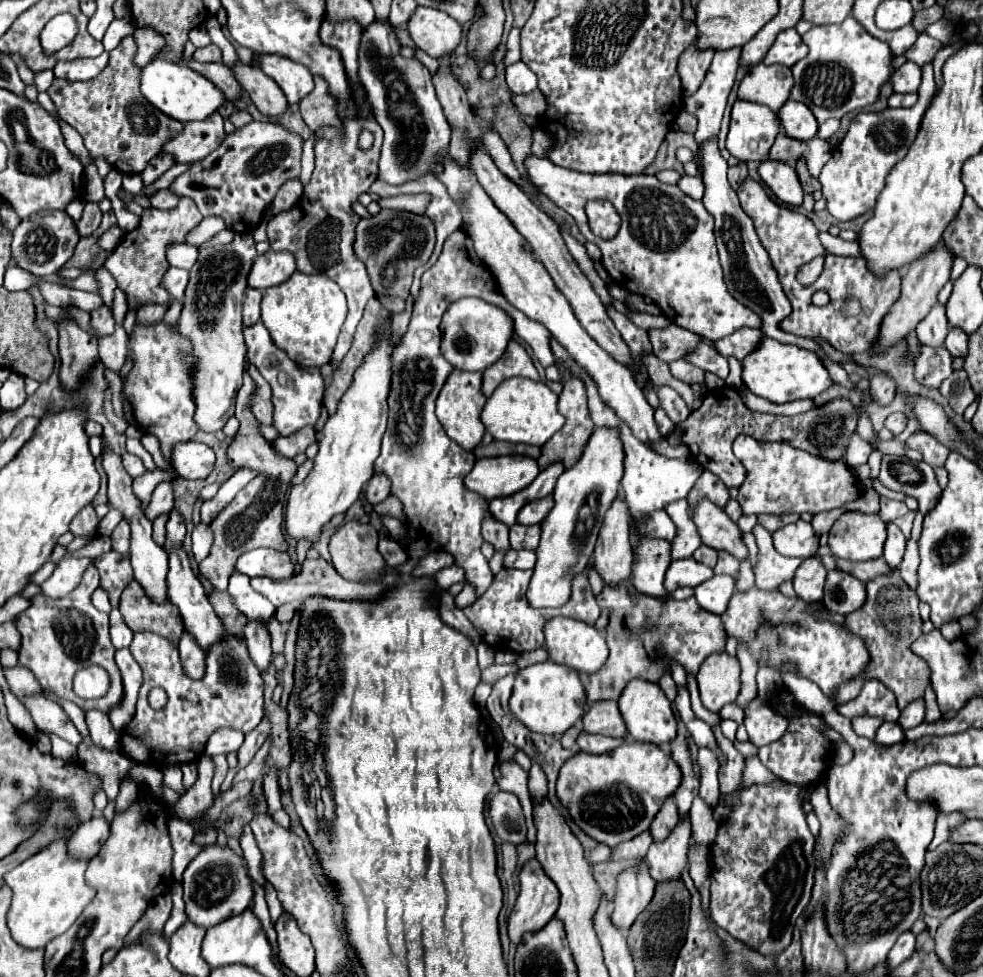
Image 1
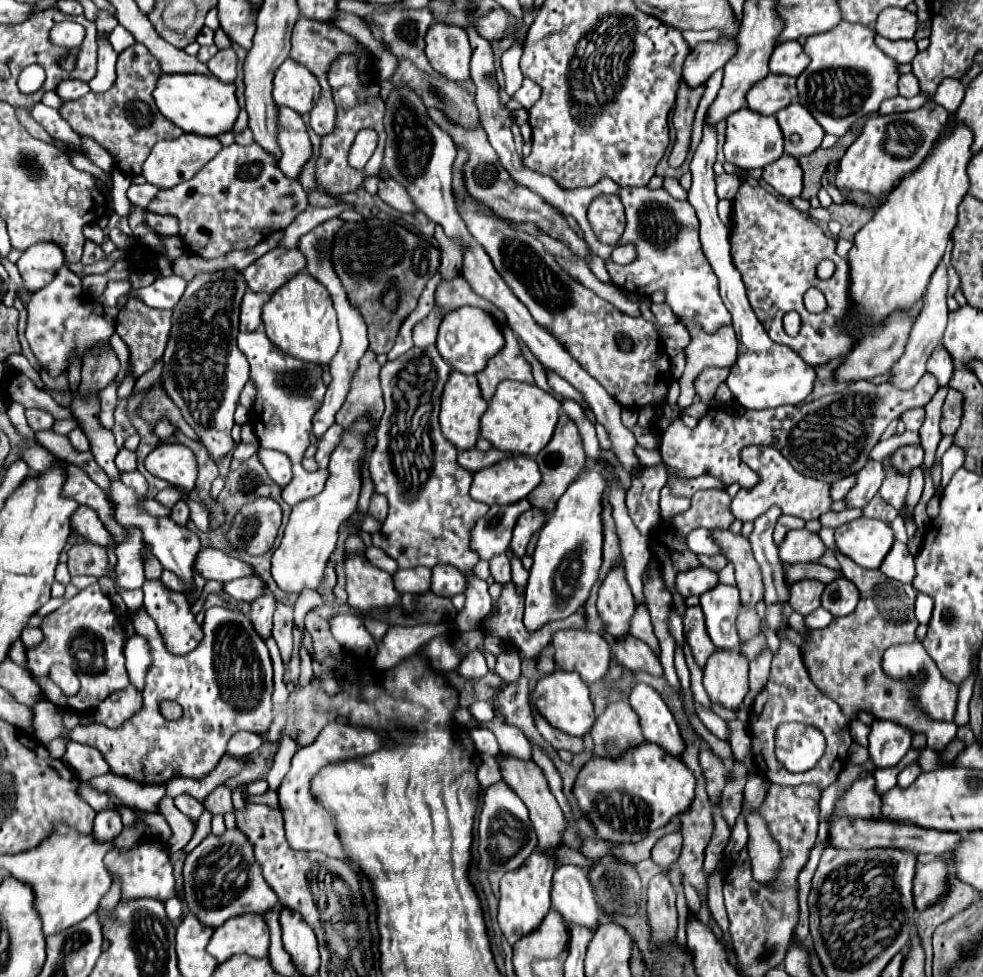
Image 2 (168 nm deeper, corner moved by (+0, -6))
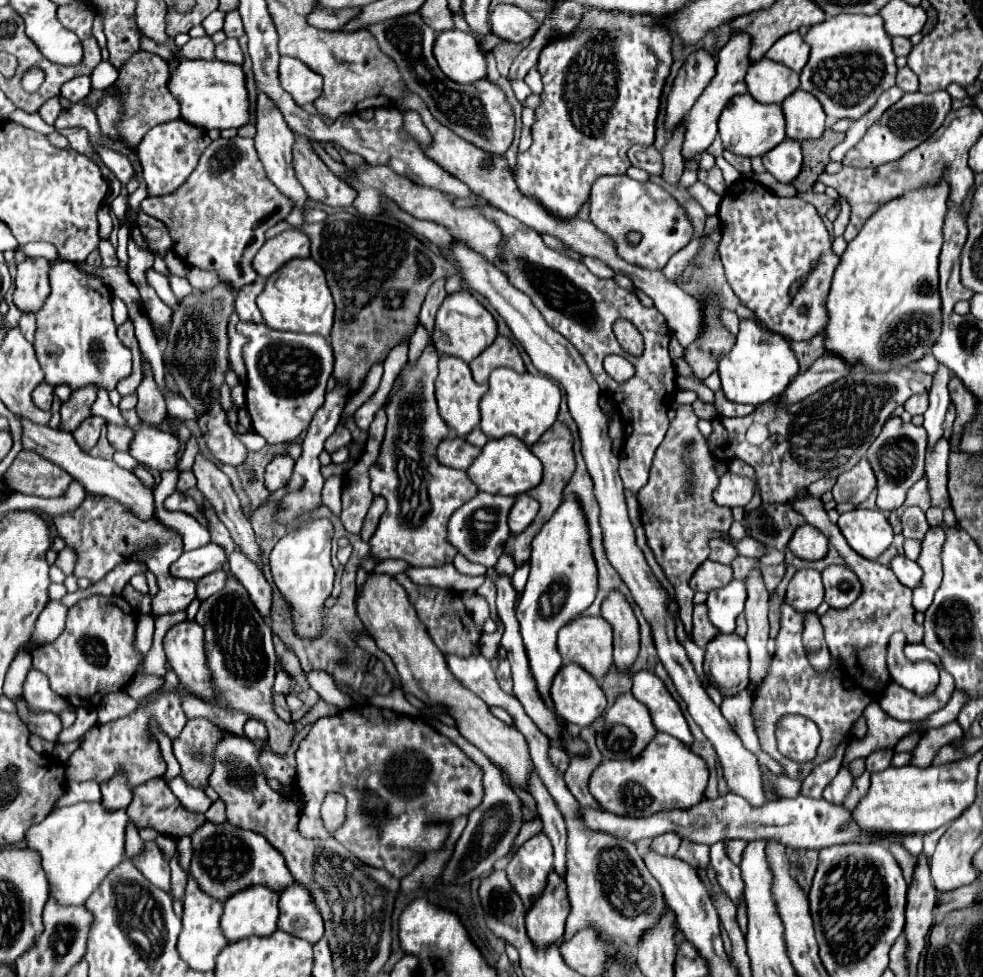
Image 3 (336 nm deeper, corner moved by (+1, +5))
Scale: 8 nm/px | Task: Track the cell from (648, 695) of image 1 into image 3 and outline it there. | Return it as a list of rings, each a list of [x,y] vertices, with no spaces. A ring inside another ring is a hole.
[[[638,671],[634,673],[634,685],[632,695],[640,699],[652,717],[654,727],[660,733],[668,733],[682,741],[684,745],[692,745],[692,733],[688,729],[688,723],[678,707],[678,703],[672,699],[664,683],[650,671]]]

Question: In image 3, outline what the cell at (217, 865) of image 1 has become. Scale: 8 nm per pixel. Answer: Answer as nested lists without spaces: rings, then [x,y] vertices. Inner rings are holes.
[[[206,821],[200,829],[196,829],[196,833],[192,833],[192,861],[190,861],[190,873],[192,877],[196,877],[196,883],[200,885],[200,889],[204,889],[204,893],[208,893],[208,897],[216,897],[216,901],[226,901],[228,897],[232,897],[238,891],[244,891],[248,887],[254,885],[264,885],[268,889],[274,891],[284,891],[288,885],[294,883],[282,855],[258,833],[234,827],[232,823],[210,823]]]

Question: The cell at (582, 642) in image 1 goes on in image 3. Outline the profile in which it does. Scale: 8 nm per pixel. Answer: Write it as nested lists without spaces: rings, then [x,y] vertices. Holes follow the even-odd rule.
[[[576,617],[558,633],[564,663],[582,665],[594,679],[612,667],[612,627],[602,617]]]

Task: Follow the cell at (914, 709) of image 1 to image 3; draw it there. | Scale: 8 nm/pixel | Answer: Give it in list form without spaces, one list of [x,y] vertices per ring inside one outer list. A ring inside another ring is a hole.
[[[876,749],[868,755],[866,759],[866,771],[874,773],[874,771],[884,771],[890,767],[894,757],[894,749]]]

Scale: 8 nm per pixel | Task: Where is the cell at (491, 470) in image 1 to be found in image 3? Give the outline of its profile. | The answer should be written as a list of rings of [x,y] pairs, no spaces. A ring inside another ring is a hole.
[[[506,435],[504,439],[490,439],[482,447],[482,453],[468,467],[468,477],[480,491],[516,497],[536,487],[542,481],[542,463],[540,459],[534,457],[534,453],[520,439]]]

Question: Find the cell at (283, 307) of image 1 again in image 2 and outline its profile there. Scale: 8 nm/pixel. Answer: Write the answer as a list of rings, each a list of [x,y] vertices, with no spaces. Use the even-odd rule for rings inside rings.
[[[297,272],[289,282],[271,294],[271,298],[263,304],[263,326],[267,338],[277,348],[301,360],[313,360],[315,364],[327,366],[337,354],[337,346],[341,342],[331,296],[327,288],[307,272]]]

